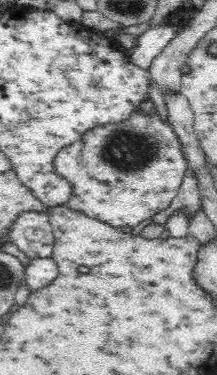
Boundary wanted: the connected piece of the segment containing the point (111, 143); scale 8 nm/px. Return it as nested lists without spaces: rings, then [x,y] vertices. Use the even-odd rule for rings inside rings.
[[[139,108],[127,121],[95,127],[82,139],[64,145],[54,157],[54,167],[56,173],[71,183],[71,198],[65,202],[68,207],[120,228],[150,223],[157,212],[169,206],[181,187],[180,179],[187,174],[186,160],[174,130],[158,114],[150,115]]]

